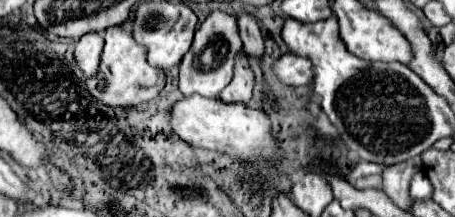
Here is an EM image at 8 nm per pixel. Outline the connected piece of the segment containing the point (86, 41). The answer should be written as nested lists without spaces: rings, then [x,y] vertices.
[[[88,33],[80,37],[80,41],[76,43],[74,55],[76,55],[78,67],[86,73],[86,77],[94,77],[98,73],[102,49],[104,49],[104,37],[100,33]]]

